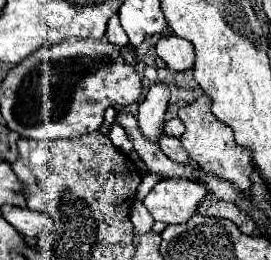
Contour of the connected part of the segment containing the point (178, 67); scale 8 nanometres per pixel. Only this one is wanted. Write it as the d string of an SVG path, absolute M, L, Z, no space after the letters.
M164 34L158 40L156 54L174 72L186 72L194 66L194 46L188 40L176 38L174 34Z

